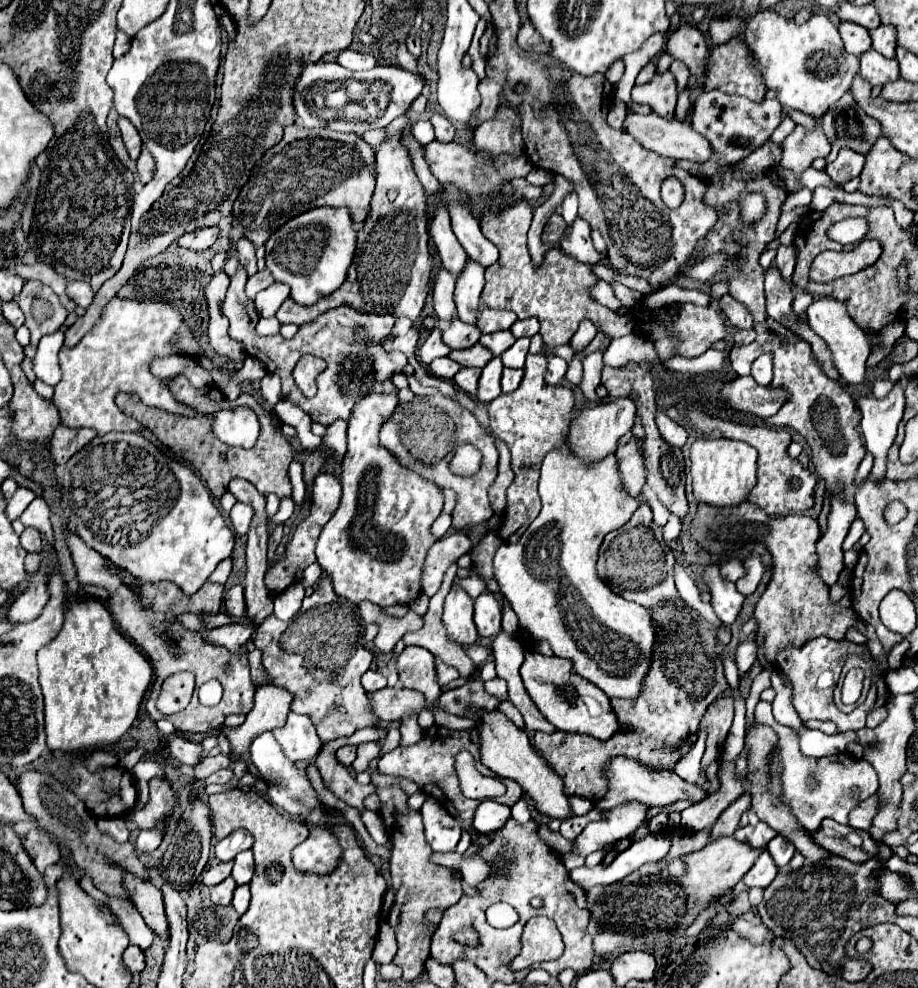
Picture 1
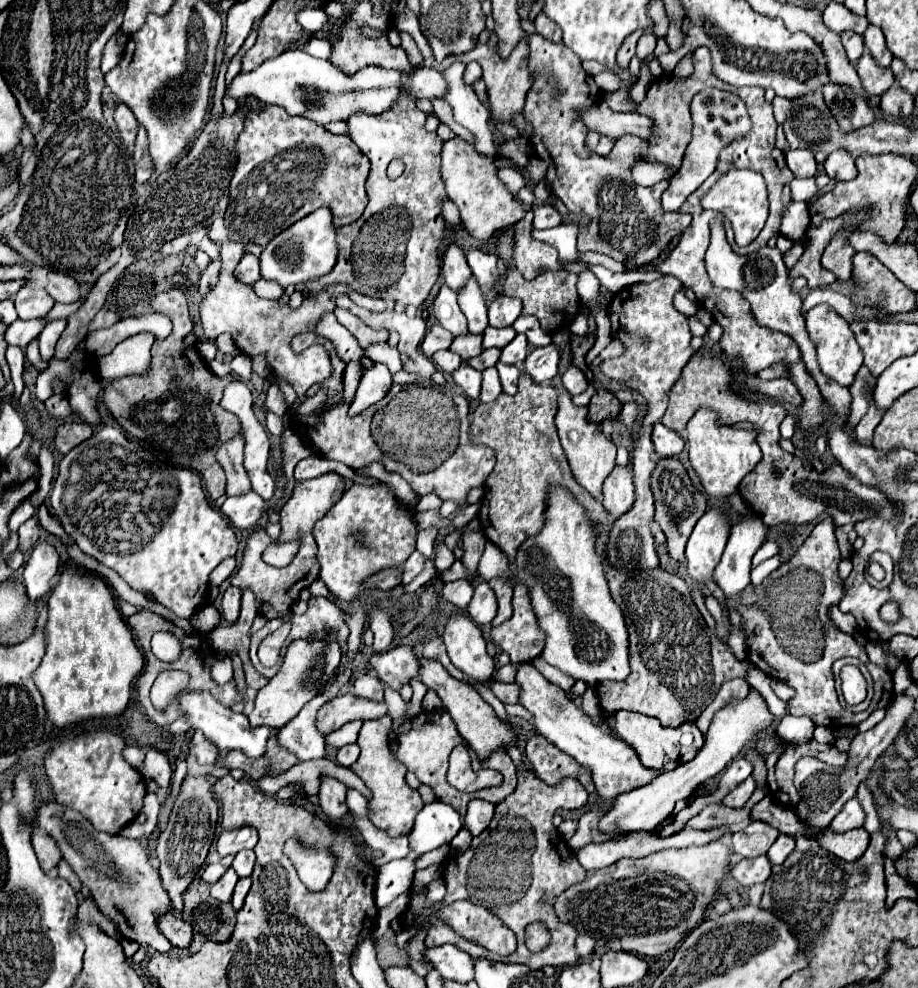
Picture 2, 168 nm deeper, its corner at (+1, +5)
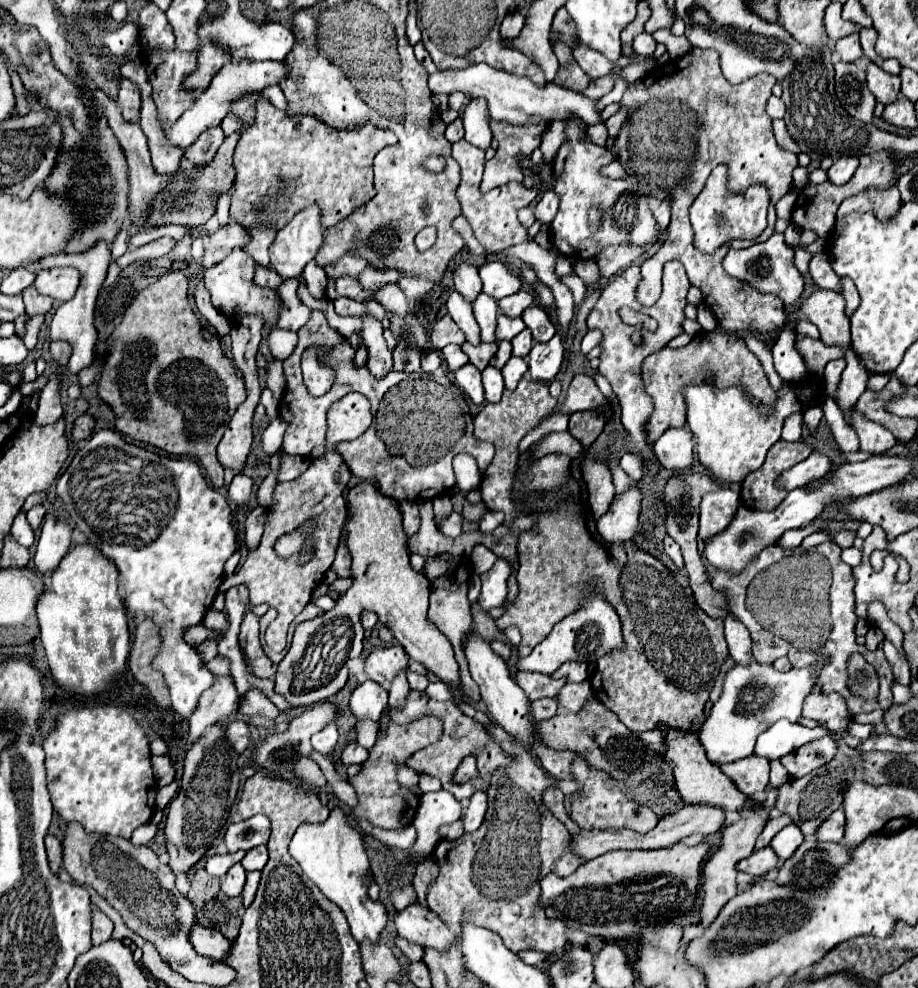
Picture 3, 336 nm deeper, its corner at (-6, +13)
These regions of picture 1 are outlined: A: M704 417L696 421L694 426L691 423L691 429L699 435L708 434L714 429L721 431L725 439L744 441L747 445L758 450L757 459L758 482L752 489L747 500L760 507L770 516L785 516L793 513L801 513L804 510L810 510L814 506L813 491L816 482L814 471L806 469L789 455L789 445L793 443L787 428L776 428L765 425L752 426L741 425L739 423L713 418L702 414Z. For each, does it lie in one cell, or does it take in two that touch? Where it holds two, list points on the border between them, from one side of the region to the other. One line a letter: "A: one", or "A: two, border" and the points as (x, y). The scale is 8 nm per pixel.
A: one

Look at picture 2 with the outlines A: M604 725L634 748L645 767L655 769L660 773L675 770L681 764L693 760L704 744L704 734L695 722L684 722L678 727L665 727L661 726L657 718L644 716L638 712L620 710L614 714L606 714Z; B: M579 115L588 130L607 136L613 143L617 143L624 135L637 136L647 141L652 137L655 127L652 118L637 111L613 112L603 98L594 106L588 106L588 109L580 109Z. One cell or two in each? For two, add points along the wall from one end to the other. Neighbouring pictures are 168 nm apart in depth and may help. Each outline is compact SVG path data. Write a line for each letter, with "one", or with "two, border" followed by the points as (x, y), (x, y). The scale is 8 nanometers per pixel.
A: one
B: one

